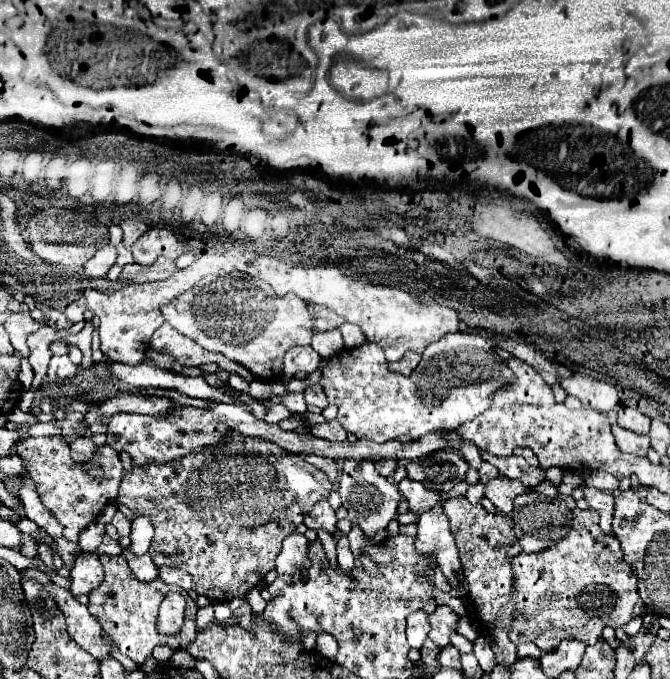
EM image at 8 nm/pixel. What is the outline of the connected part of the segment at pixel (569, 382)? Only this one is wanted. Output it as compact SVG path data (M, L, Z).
M575 371L571 379L565 379L563 387L567 389L569 395L575 395L577 399L581 399L585 407L597 409L601 413L609 413L621 403L619 393L611 383L599 381L581 371Z

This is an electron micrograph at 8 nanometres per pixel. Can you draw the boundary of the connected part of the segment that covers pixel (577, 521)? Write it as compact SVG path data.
M575 509L575 513L573 513L573 523L571 523L571 531L569 531L561 541L557 541L555 545L551 545L551 547L547 547L547 549L543 549L543 551L537 551L537 553L519 553L517 557L513 557L511 565L513 565L513 605L515 605L515 613L513 613L513 623L511 623L511 627L509 627L509 639L511 639L515 645L517 645L517 643L527 643L527 641L531 641L531 643L535 643L543 653L553 651L563 639L577 639L577 641L583 641L583 643L587 643L587 645L595 645L595 643L599 641L601 629L603 629L605 625L609 625L609 627L613 627L613 629L615 629L615 627L623 627L627 621L631 621L631 617L649 613L649 611L645 609L645 603L643 603L641 595L639 595L639 579L637 579L633 567L631 567L629 563L625 563L623 551L621 551L621 547L619 547L619 541L617 541L613 535L607 535L607 533L601 531L601 527L599 527L599 513L597 513L595 509L587 509L587 511Z

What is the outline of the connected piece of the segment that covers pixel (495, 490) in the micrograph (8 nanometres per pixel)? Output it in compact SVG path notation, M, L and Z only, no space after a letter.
M501 477L501 479L493 479L485 485L485 497L497 507L497 511L501 513L511 513L513 509L513 499L521 493L525 493L527 489L513 479Z

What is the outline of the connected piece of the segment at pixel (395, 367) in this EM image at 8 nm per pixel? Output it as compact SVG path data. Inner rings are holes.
M409 351L409 353L405 353L405 357L403 357L401 361L397 361L397 363L389 363L387 367L389 367L389 371L401 373L401 375L411 375L413 369L419 365L419 361L421 361L421 355Z

